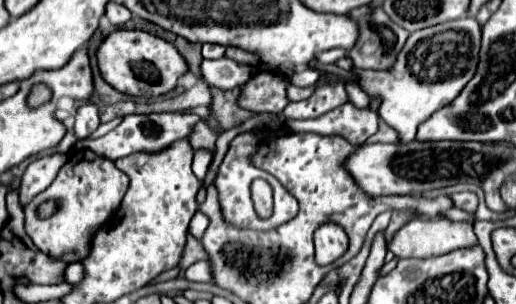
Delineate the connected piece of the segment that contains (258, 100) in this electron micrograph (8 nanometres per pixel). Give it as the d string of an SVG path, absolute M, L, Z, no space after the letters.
M256 71L250 77L238 97L238 105L246 111L280 113L290 101L286 95L286 79L274 71Z

